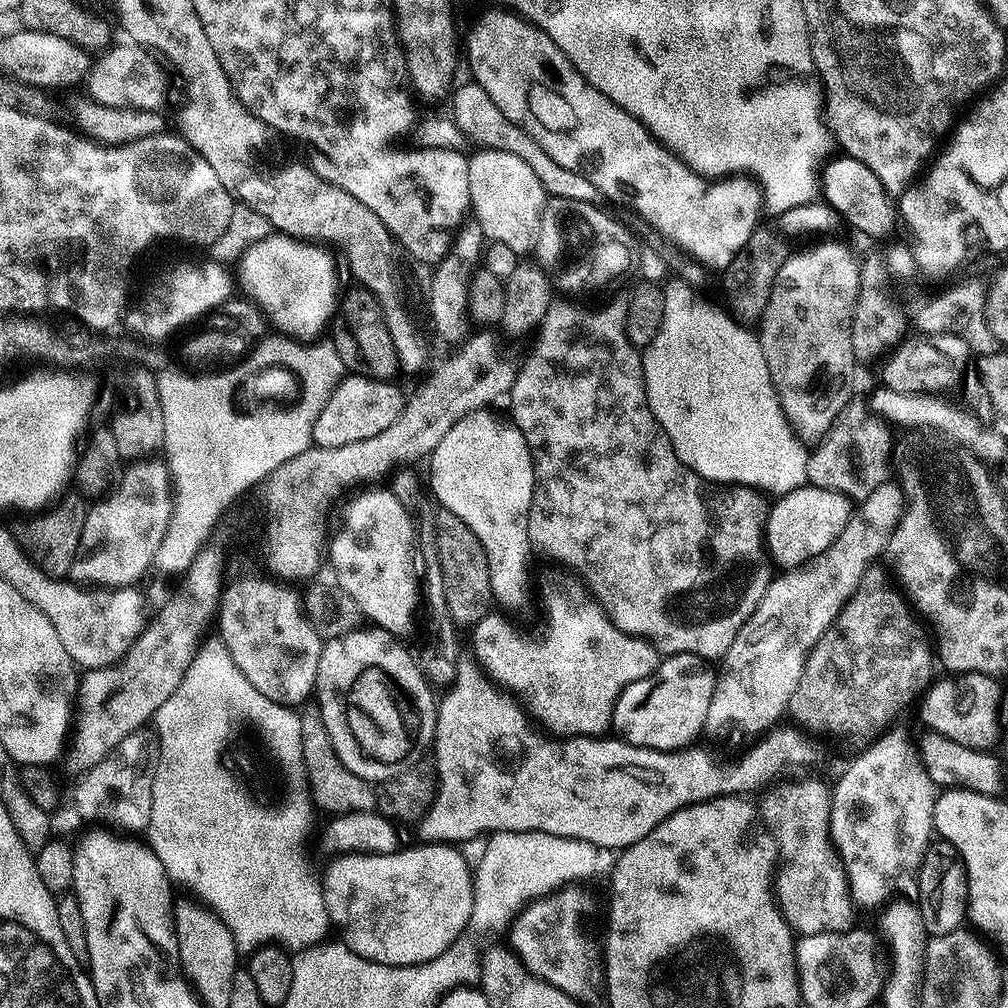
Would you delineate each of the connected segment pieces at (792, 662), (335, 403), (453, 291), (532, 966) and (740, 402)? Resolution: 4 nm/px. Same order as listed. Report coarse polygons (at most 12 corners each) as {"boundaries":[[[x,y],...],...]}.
{"boundaries":[[[879,484],[831,546],[777,575],[722,658],[705,729],[767,733],[888,551]],[[350,374],[316,419],[313,443],[337,449],[398,419],[395,383]],[[480,223],[457,231],[435,265],[428,306],[436,332],[469,335],[468,294],[484,256]],[[566,886],[508,931],[525,970],[573,998],[602,962],[586,932],[594,900]],[[663,324],[642,356],[650,410],[713,485],[785,497],[809,449],[757,333]]]}

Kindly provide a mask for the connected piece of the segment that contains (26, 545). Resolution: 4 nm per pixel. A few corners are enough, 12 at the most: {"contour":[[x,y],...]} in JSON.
{"contour":[[65,495],[14,524],[48,576],[75,566],[90,504]]}

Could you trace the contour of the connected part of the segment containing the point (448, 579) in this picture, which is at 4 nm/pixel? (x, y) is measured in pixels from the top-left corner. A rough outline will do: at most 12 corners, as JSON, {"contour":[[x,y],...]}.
{"contour":[[445,515],[447,615],[474,626],[494,597],[482,542]]}

